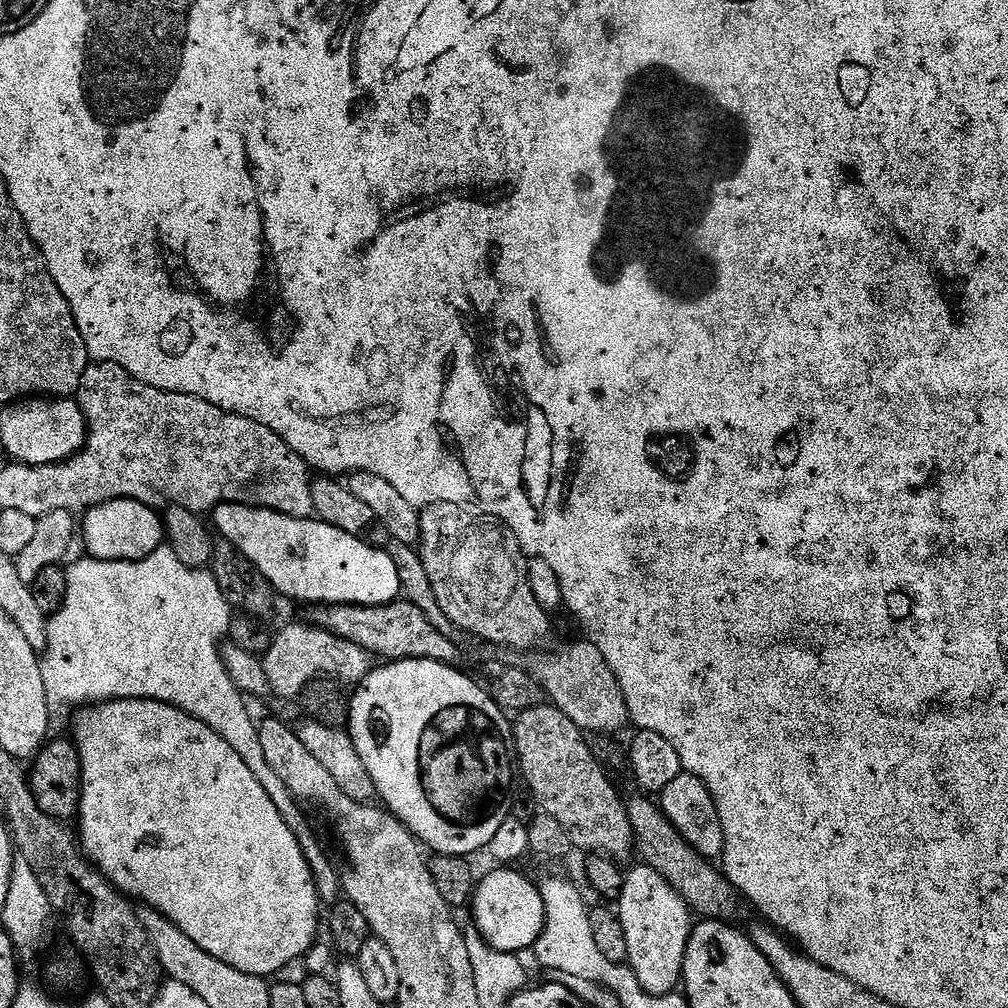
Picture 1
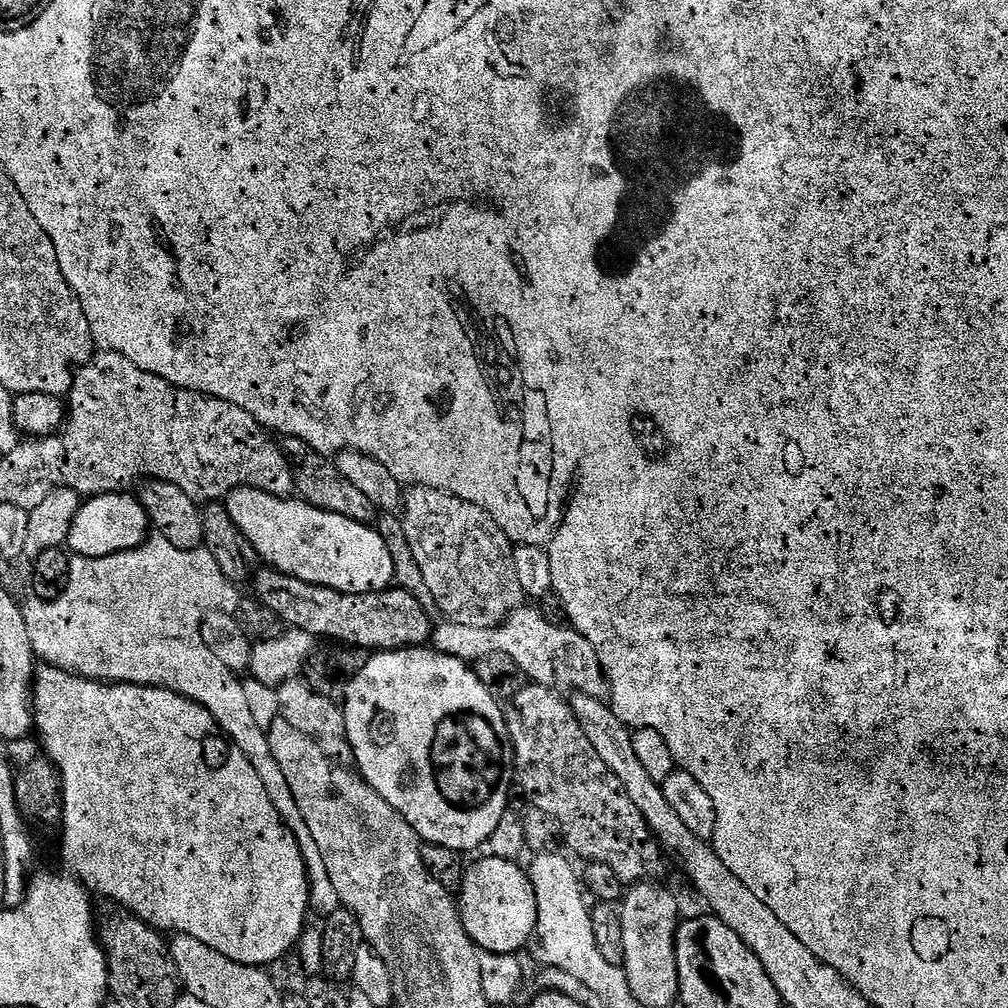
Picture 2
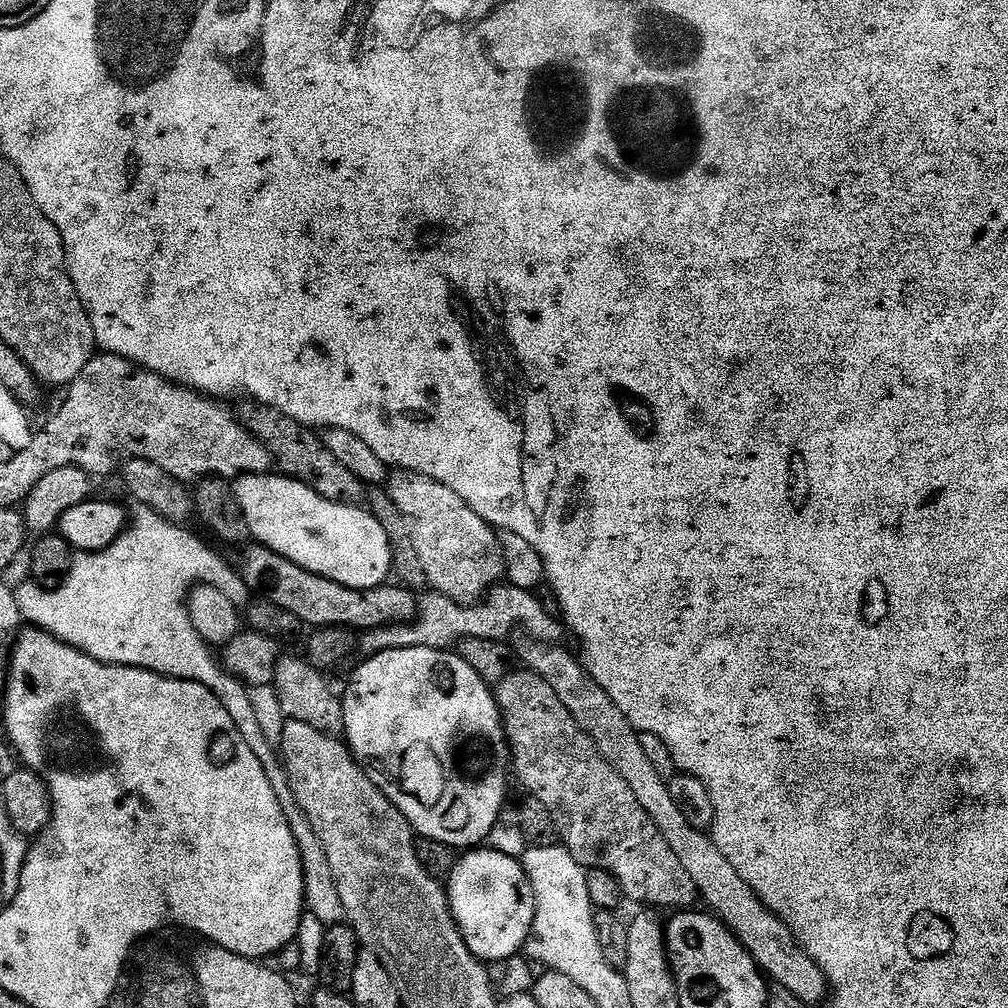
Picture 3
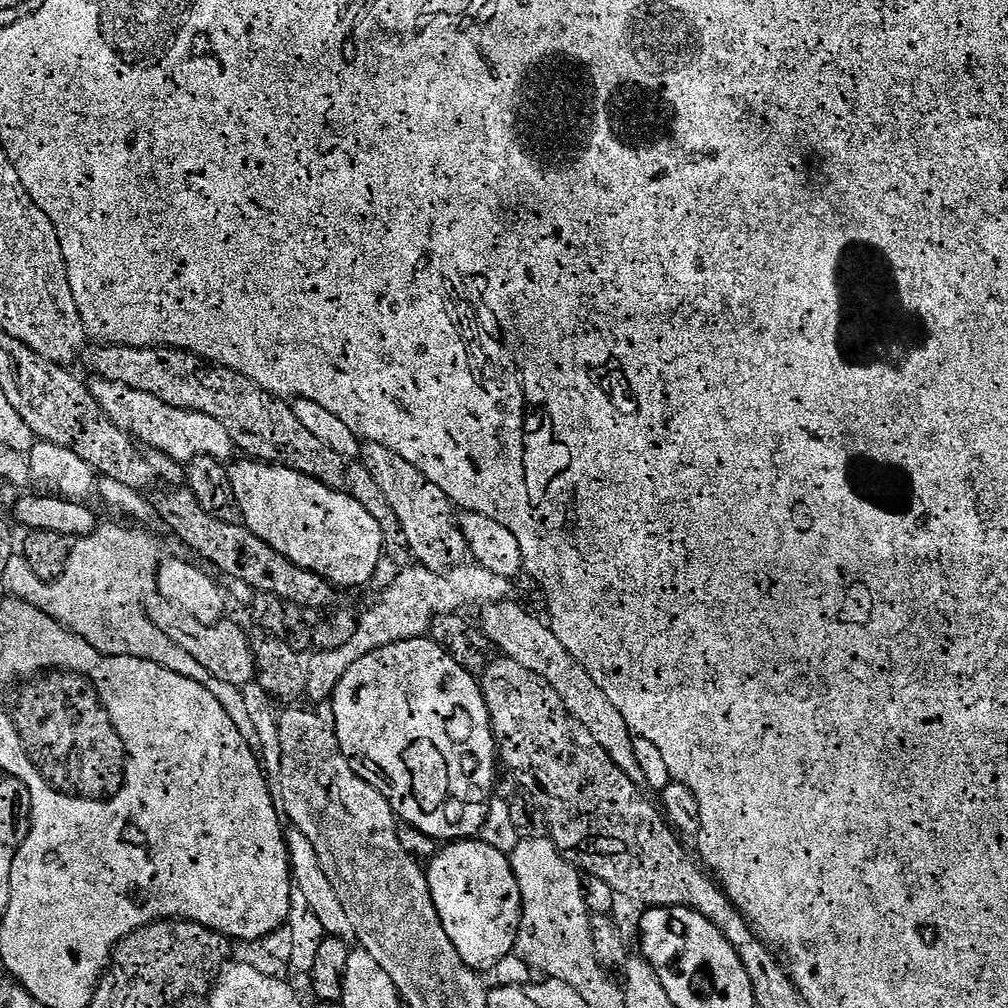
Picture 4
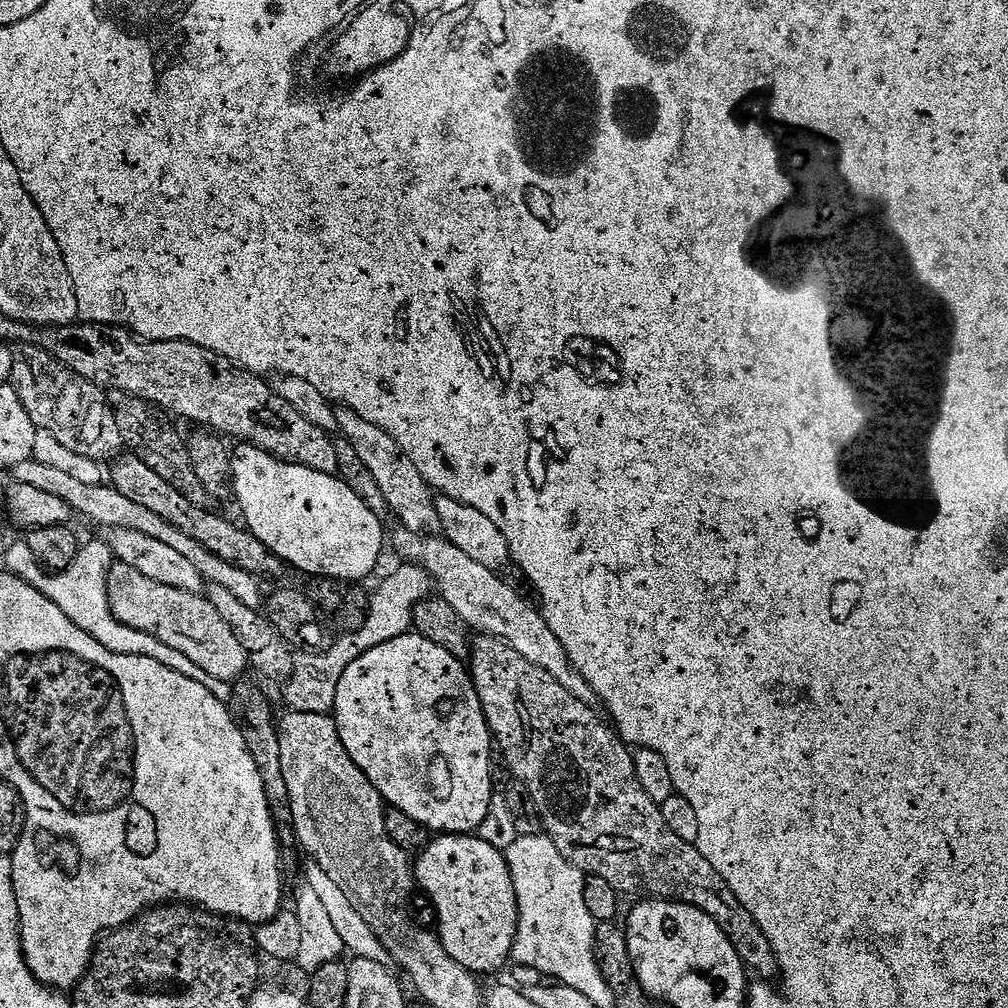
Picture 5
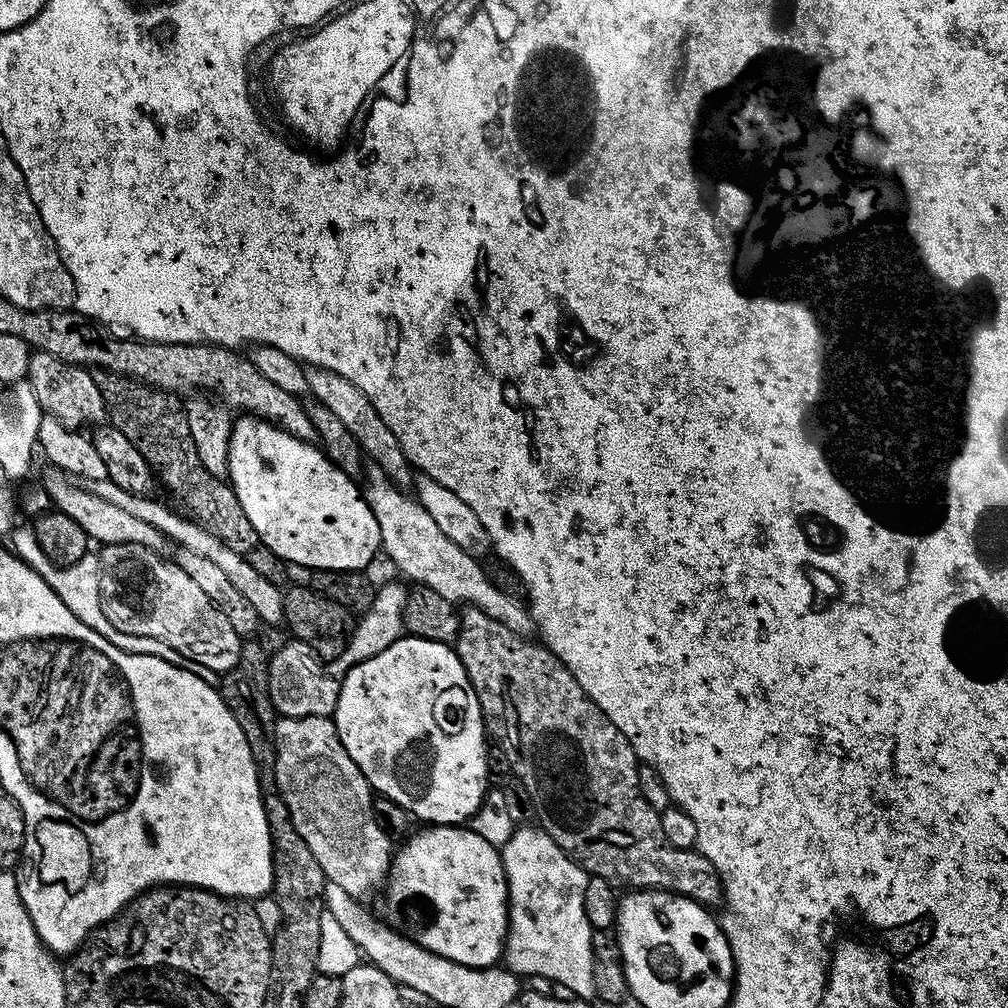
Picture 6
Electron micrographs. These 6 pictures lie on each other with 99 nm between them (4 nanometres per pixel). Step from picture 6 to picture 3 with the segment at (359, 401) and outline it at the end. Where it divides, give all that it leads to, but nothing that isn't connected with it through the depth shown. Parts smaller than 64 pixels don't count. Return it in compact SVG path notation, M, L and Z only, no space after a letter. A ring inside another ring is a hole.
M396 470L386 481L386 491L407 520L414 550L418 552L422 570L433 593L450 598L456 604L475 606L505 579L504 552L497 529L486 523L462 498L458 498L454 490L417 472Z

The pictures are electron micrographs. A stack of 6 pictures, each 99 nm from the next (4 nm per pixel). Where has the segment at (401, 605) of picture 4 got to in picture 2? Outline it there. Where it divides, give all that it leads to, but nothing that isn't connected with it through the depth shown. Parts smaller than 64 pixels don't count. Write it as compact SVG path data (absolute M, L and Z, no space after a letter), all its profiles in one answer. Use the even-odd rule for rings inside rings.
M521 606L503 624L493 628L437 623L430 641L431 647L465 662L490 658L490 654L506 654L506 658L514 658L520 671L533 684L541 684L553 690L569 688L569 693L604 700L610 689L594 646L590 646L590 642L575 628L563 623L551 624L538 609L528 607Z

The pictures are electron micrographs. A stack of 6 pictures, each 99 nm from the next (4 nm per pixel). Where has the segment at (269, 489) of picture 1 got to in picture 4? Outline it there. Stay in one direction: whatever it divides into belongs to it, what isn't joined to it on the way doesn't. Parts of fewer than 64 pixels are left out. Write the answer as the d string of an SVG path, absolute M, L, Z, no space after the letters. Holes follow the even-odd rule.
M97 379L95 383L91 385L94 398L102 405L110 419L123 432L138 438L141 445L149 444L152 452L161 452L162 455L169 456L171 460L176 460L185 466L203 456L221 462L233 459L234 445L226 426L222 426L222 422L218 422L215 418L210 418L210 414L198 414L175 408L162 402L162 398L154 398L154 394L134 390L118 382Z

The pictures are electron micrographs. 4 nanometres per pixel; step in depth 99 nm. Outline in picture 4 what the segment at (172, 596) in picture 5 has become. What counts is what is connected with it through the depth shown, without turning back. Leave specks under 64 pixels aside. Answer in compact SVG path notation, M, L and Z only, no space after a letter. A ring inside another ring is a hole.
M160 602L154 611L154 619L175 644L198 658L198 662L202 662L202 666L206 666L214 678L222 678L222 682L230 682L230 686L241 690L257 679L256 654L252 649L252 641L249 633L244 633L238 625L229 622L203 624L198 622L198 618L186 614L186 610L167 602Z

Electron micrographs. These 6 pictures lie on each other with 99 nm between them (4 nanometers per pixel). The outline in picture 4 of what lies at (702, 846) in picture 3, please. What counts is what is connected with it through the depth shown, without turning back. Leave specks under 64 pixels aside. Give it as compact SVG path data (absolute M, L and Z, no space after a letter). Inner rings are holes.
M512 603L488 604L483 609L485 612L482 627L489 640L499 651L500 648L504 651L501 653L507 659L518 662L518 666L526 666L526 670L534 670L534 674L550 682L550 686L554 686L554 690L562 698L566 710L570 710L570 714L574 714L574 718L578 718L578 722L582 722L582 726L586 726L586 730L590 730L590 734L598 738L598 746L602 746L602 750L610 754L614 763L634 783L643 785L645 781L642 768L638 764L638 758L635 757L634 737L626 726L626 718L618 714L614 702L610 702L610 698L602 694L598 682L594 682L594 678L586 674L586 670L570 654L570 650L566 650L566 646L558 642L552 627L545 621L543 624L534 613L527 612L522 605Z

